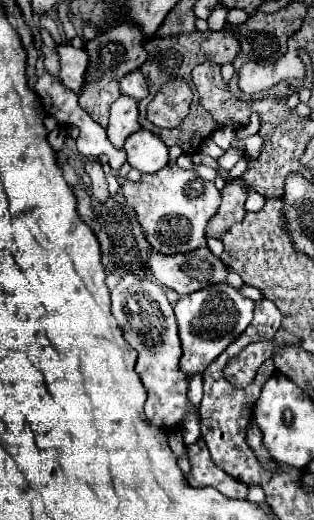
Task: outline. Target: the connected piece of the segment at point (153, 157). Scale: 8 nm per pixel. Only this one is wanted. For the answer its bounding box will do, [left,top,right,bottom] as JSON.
[125,130,169,172]

